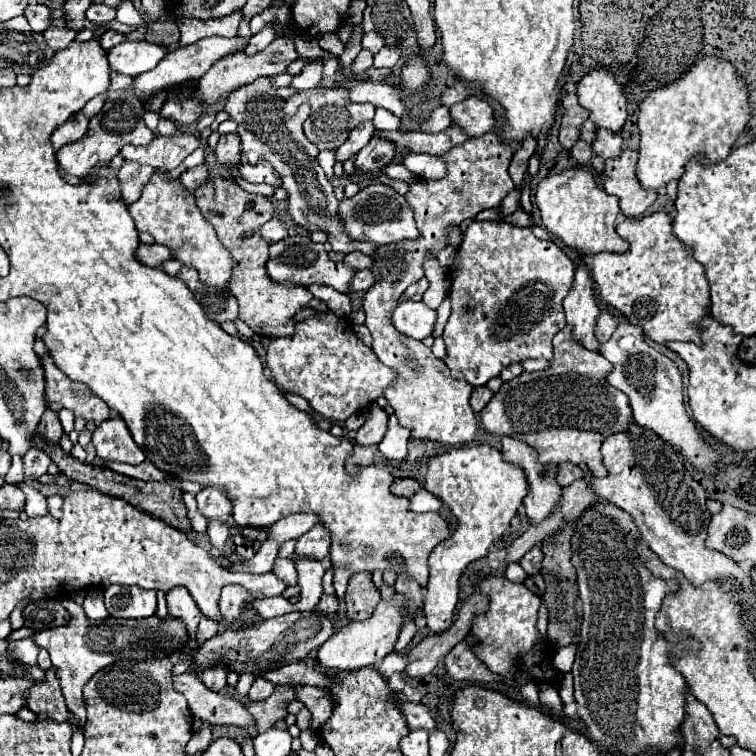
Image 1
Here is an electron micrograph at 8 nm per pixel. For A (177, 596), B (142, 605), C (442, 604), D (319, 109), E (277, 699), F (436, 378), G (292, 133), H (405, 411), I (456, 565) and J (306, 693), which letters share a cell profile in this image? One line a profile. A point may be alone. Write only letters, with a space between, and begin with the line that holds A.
A
B
C I
D
E
F H
G
J

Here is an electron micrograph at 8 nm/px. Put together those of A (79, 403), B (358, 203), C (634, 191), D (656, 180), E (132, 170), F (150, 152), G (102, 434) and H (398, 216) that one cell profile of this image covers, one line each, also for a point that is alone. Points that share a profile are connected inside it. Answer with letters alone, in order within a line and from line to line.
A
B H
C
D
E
F
G

